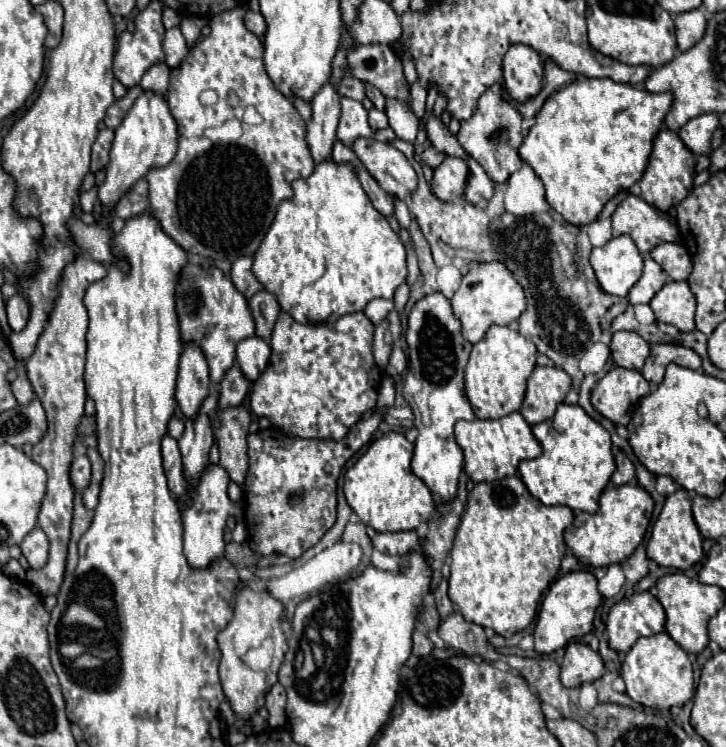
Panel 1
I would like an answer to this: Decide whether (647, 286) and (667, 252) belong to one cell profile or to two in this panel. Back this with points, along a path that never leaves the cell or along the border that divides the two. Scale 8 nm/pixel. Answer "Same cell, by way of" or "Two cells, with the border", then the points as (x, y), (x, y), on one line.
Two cells, with the border (649, 254), (650, 257), (652, 257), (652, 259), (654, 259), (656, 263), (659, 263), (660, 267), (662, 267), (662, 269), (668, 274), (669, 280)

